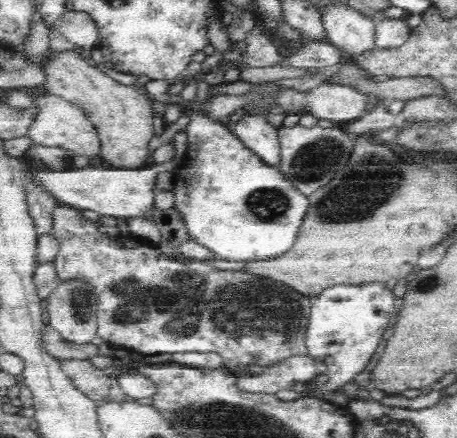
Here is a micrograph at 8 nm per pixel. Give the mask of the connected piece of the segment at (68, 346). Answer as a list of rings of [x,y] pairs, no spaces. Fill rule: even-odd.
[[[49,324],[44,325],[42,341],[49,355],[60,361],[89,360],[97,354],[96,346],[91,342],[87,344],[69,342],[61,336],[61,333],[57,329],[51,327]]]

